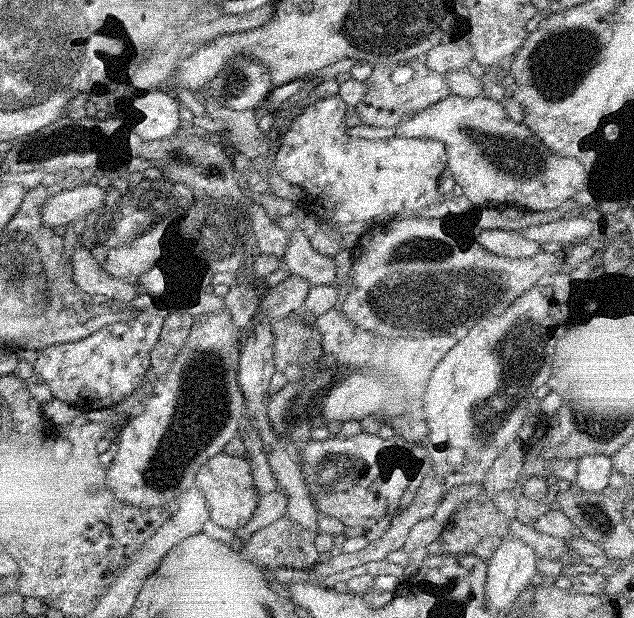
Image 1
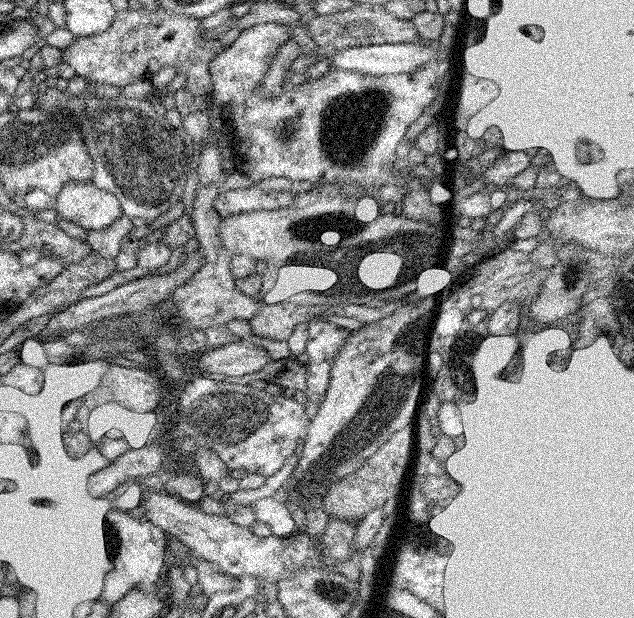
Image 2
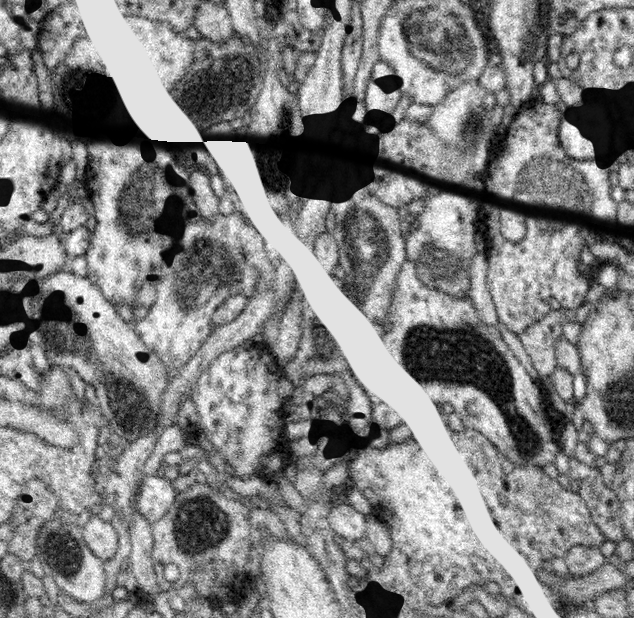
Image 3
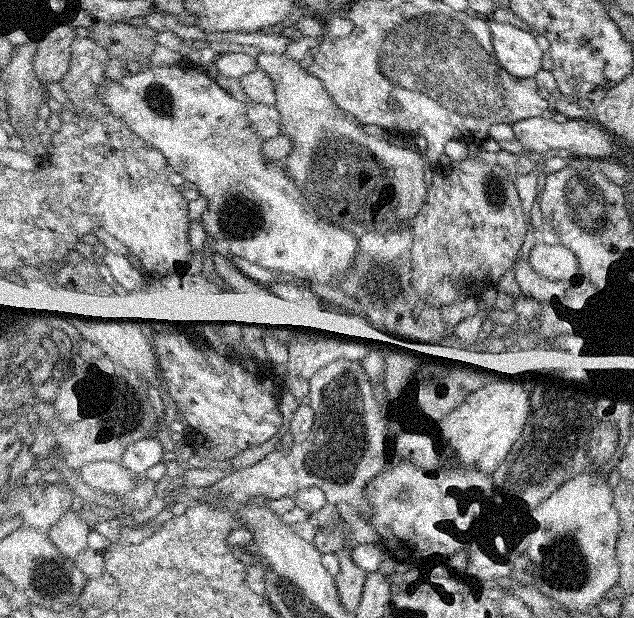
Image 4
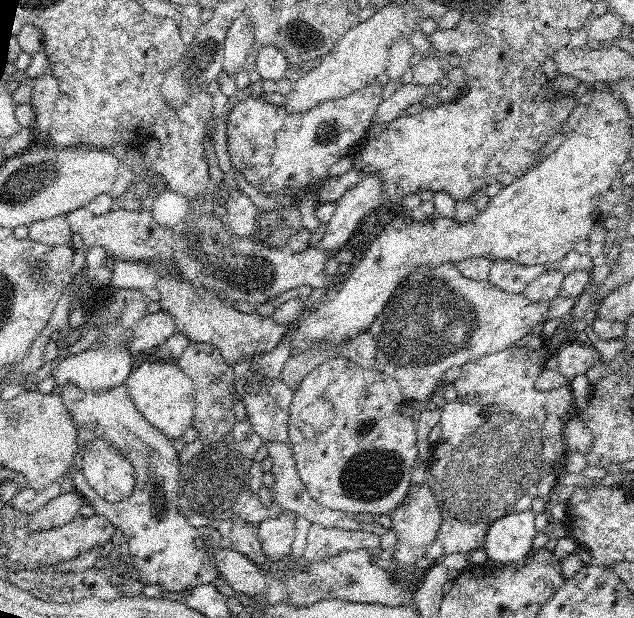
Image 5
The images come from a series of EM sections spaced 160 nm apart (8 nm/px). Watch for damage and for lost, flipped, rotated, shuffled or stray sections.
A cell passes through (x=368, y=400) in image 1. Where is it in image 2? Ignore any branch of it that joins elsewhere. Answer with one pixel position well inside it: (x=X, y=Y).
(x=244, y=358)

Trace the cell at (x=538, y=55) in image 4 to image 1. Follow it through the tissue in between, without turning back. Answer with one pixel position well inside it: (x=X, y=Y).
(x=156, y=114)

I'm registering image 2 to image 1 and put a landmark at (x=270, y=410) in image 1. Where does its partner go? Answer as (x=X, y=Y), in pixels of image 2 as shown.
(x=184, y=347)

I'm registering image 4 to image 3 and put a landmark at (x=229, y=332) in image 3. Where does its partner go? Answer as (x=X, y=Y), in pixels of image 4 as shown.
(x=293, y=415)

